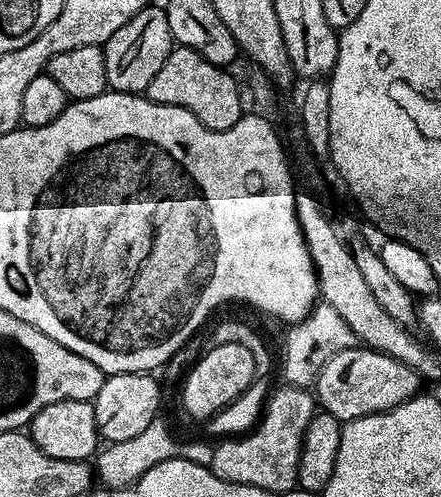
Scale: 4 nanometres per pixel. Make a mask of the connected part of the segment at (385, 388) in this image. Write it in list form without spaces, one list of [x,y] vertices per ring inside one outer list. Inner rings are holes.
[[[356,345],[336,353],[320,369],[316,376],[316,403],[319,408],[332,417],[351,423],[353,419],[375,415],[381,411],[390,411],[406,403],[419,394],[420,376],[408,365],[388,357],[384,352],[370,350],[365,345]]]

